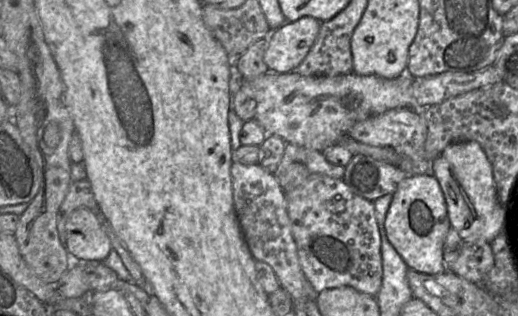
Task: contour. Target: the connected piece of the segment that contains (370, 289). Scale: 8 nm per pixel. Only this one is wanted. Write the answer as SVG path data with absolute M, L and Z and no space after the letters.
M311 175L285 195L299 262L315 291L350 286L377 297L382 285L382 259L373 202L353 193L343 179L326 175Z

